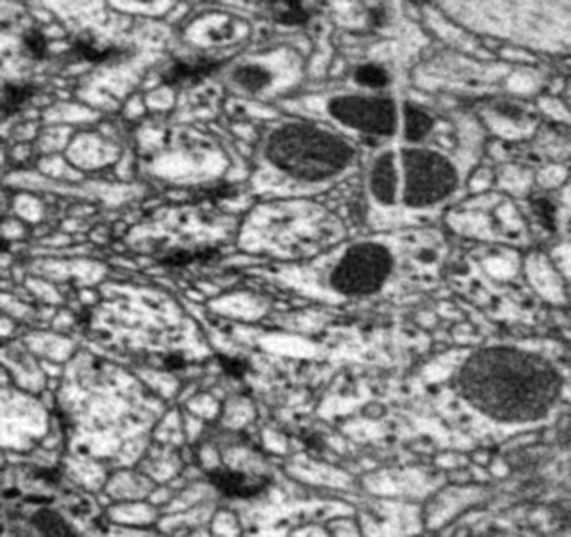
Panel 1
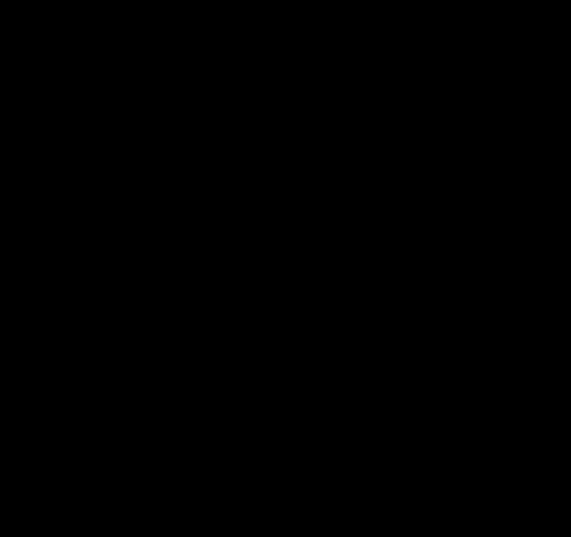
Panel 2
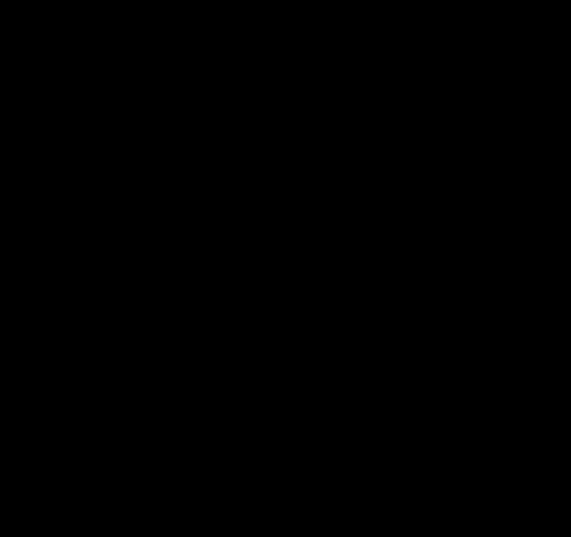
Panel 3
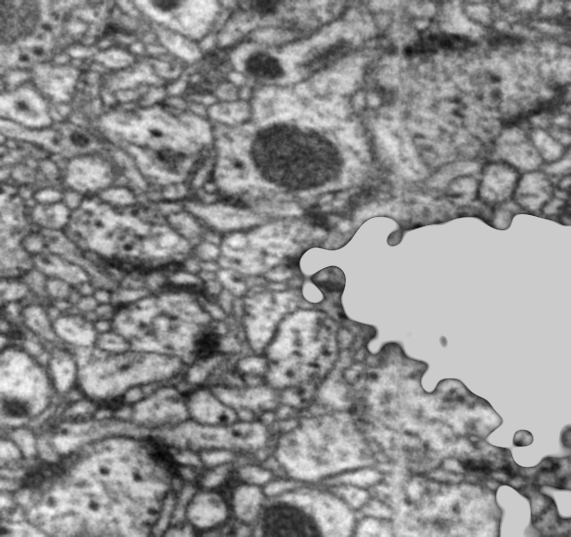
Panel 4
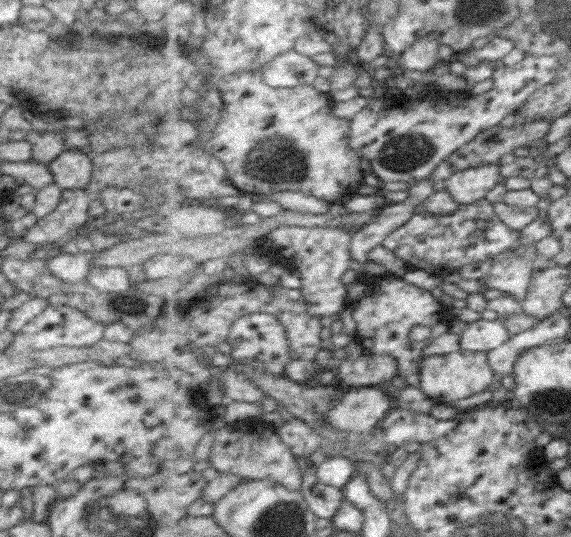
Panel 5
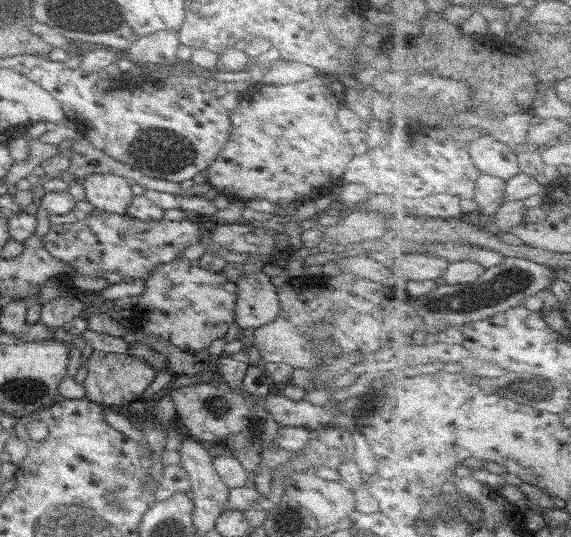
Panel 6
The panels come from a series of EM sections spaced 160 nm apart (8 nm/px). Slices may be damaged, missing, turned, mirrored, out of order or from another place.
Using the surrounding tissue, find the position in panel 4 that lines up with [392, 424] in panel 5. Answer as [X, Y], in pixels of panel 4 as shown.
[178, 424]

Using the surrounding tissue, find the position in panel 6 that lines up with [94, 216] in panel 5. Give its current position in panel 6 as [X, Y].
[476, 216]

